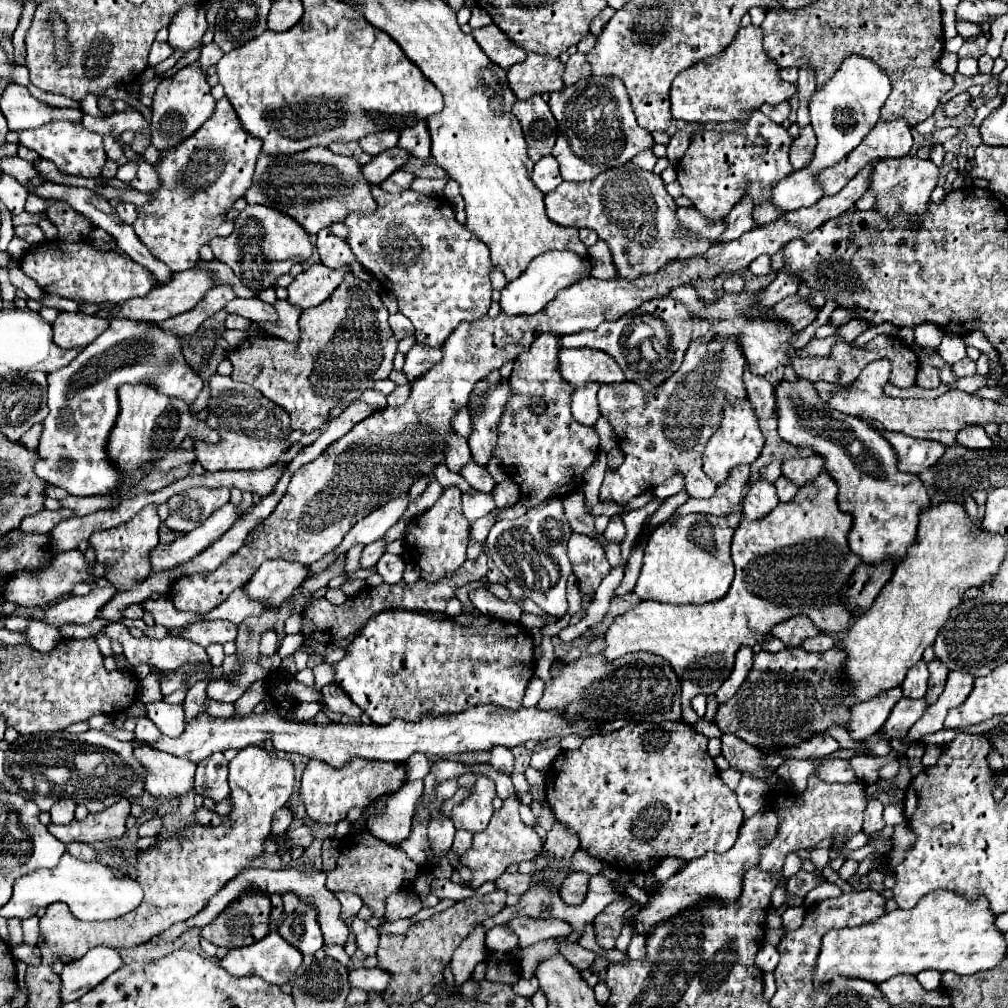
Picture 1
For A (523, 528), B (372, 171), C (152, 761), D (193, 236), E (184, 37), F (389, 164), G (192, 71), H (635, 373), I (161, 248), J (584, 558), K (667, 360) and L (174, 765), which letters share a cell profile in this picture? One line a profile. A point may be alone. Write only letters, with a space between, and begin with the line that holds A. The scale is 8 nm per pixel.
A
B F
C L
D I
E
G
H K
J

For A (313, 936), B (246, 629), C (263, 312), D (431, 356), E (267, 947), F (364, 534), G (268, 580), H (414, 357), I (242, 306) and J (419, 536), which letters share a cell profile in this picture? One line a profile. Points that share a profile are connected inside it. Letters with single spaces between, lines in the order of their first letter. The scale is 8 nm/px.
A
B
C I
D H
E
F
G
J

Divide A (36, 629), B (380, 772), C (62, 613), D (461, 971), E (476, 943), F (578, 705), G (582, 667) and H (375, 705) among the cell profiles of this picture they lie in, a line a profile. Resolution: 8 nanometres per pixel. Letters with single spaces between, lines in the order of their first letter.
A
B
C
D E
F G
H

